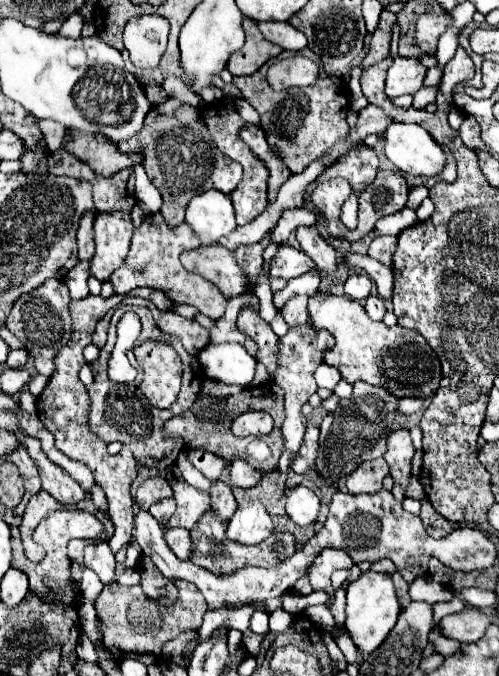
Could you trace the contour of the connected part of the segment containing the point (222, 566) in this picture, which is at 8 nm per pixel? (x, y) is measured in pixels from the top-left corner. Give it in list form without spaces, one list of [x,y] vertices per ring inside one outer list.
[[[207,512],[205,516],[199,518],[199,524],[191,530],[191,540],[193,540],[193,556],[191,562],[199,564],[201,568],[207,568],[209,572],[223,576],[223,574],[231,574],[239,568],[245,566],[261,566],[261,568],[273,568],[277,566],[281,560],[273,556],[271,548],[275,546],[273,538],[267,538],[265,542],[261,542],[261,546],[245,546],[245,544],[235,544],[231,540],[227,540],[225,536],[225,520],[215,520],[215,516],[211,516],[211,512]]]

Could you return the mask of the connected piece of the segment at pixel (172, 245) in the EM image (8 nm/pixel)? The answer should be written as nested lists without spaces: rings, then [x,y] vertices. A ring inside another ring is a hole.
[[[159,214],[147,216],[143,220],[143,224],[133,232],[131,250],[129,250],[127,260],[123,262],[121,268],[117,268],[111,274],[111,282],[115,286],[115,292],[127,294],[129,290],[133,290],[137,286],[149,286],[149,288],[157,288],[157,290],[165,292],[175,302],[195,306],[201,314],[205,314],[213,320],[221,318],[225,312],[225,304],[227,304],[223,294],[215,288],[215,284],[211,284],[209,280],[205,280],[199,274],[187,272],[183,268],[183,264],[179,262],[179,254],[183,250],[191,250],[197,246],[199,246],[199,240],[191,232],[189,224],[179,224],[175,228],[167,228],[167,224],[163,224],[163,218]]]

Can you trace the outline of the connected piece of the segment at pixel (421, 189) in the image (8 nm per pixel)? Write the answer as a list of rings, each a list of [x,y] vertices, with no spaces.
[[[415,186],[415,188],[411,188],[409,200],[407,200],[407,208],[417,210],[419,204],[421,204],[427,196],[429,196],[429,188],[427,188],[427,186]]]

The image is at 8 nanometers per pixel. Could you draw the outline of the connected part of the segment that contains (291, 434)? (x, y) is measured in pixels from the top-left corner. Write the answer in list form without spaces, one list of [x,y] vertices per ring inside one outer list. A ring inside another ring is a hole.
[[[309,326],[289,330],[283,338],[279,338],[279,368],[273,382],[281,386],[285,392],[285,420],[281,426],[281,434],[283,434],[283,450],[289,452],[291,456],[289,460],[295,460],[303,442],[305,428],[307,428],[307,418],[301,414],[301,408],[309,400],[309,396],[317,392],[313,372],[323,362],[323,352],[331,348],[331,344],[335,344],[335,340],[329,332],[315,332]]]

